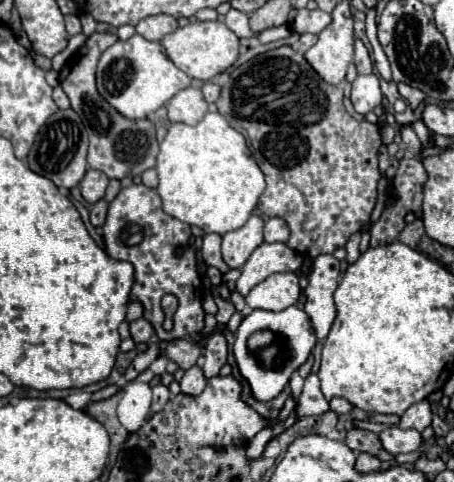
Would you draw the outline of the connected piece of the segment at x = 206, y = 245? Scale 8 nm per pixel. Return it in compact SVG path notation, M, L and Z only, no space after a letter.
M205 234L203 236L203 248L201 248L203 262L207 266L215 266L221 272L227 272L229 266L221 258L221 236L219 234Z

